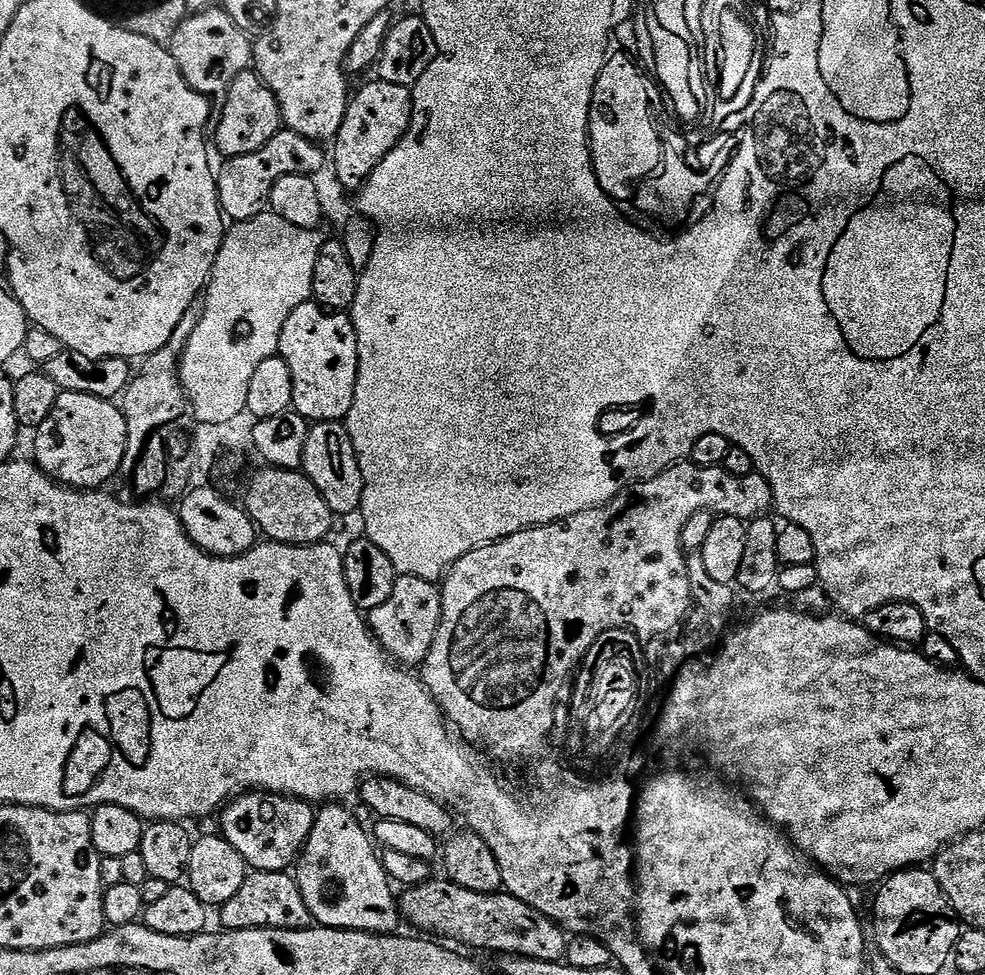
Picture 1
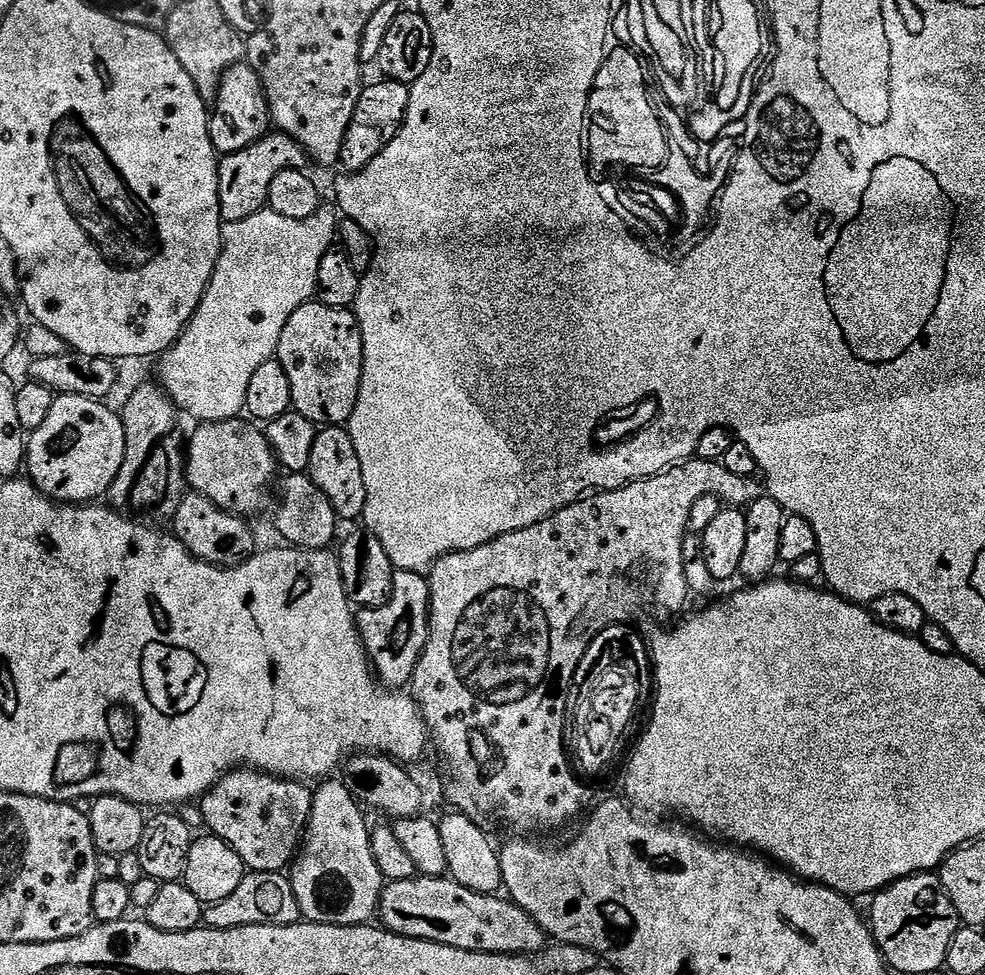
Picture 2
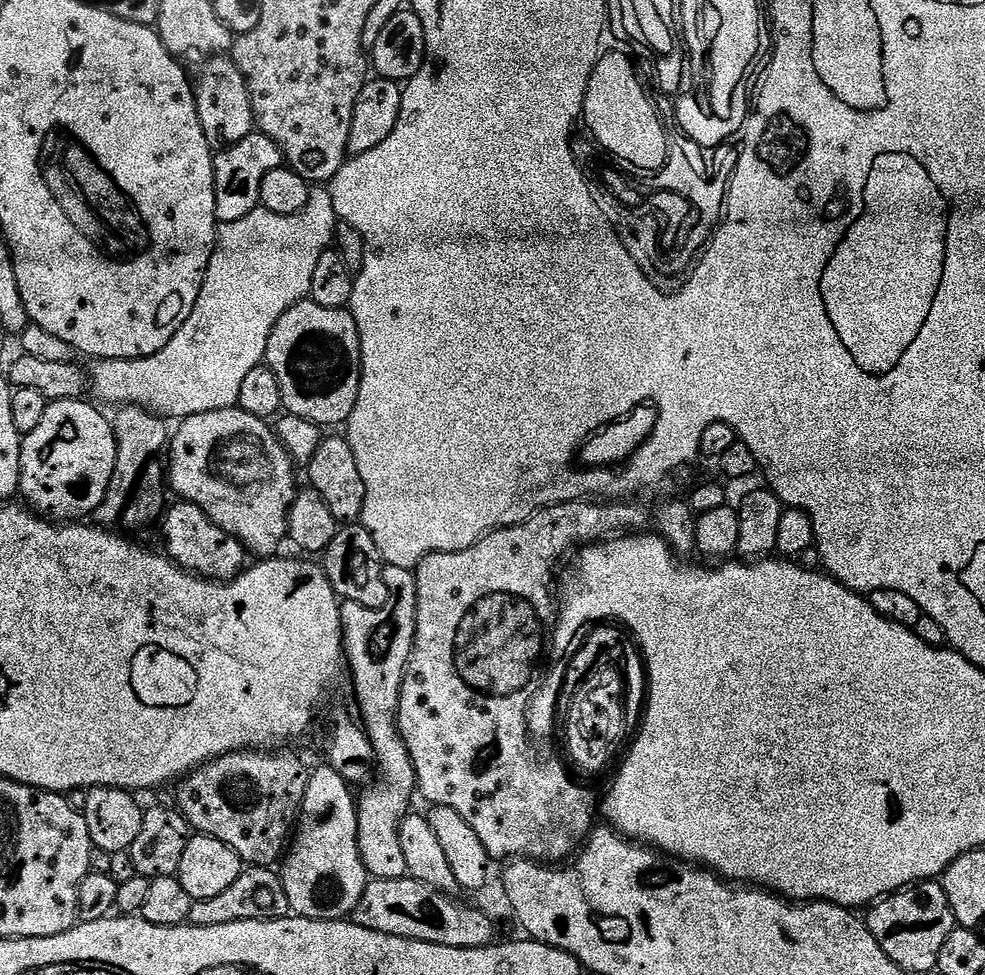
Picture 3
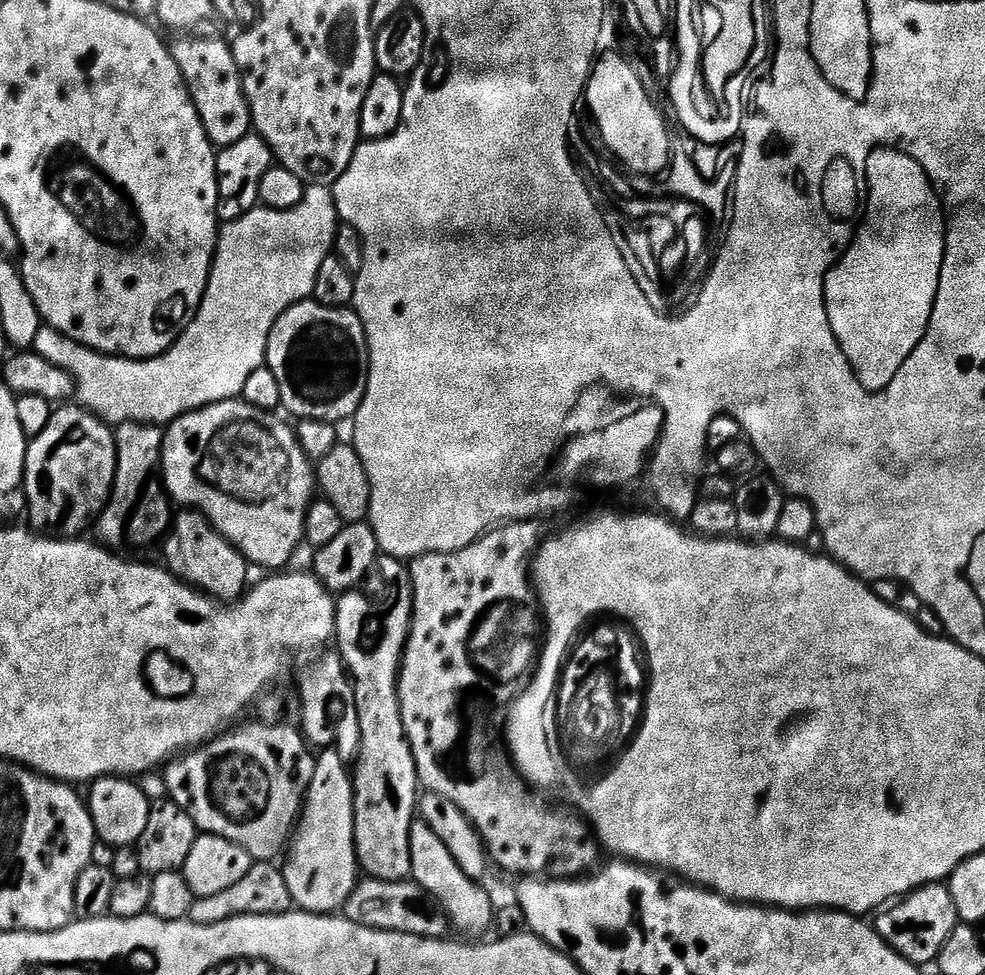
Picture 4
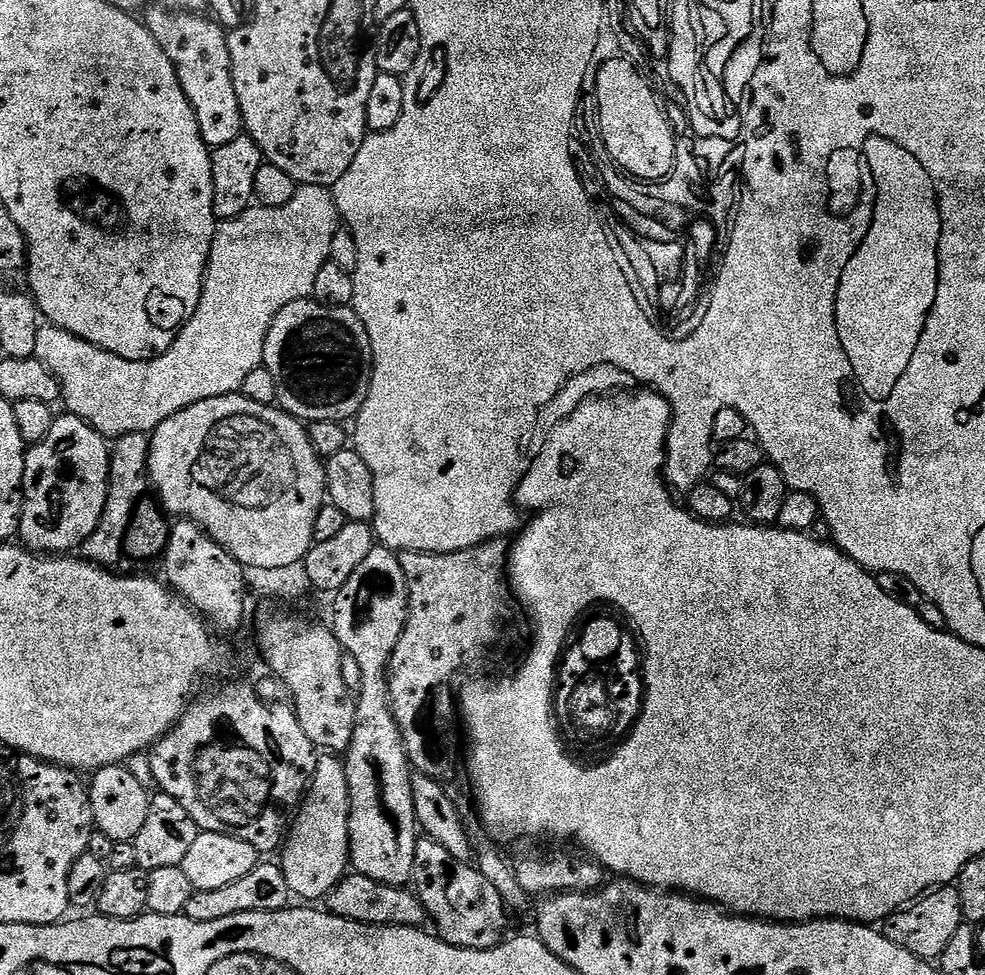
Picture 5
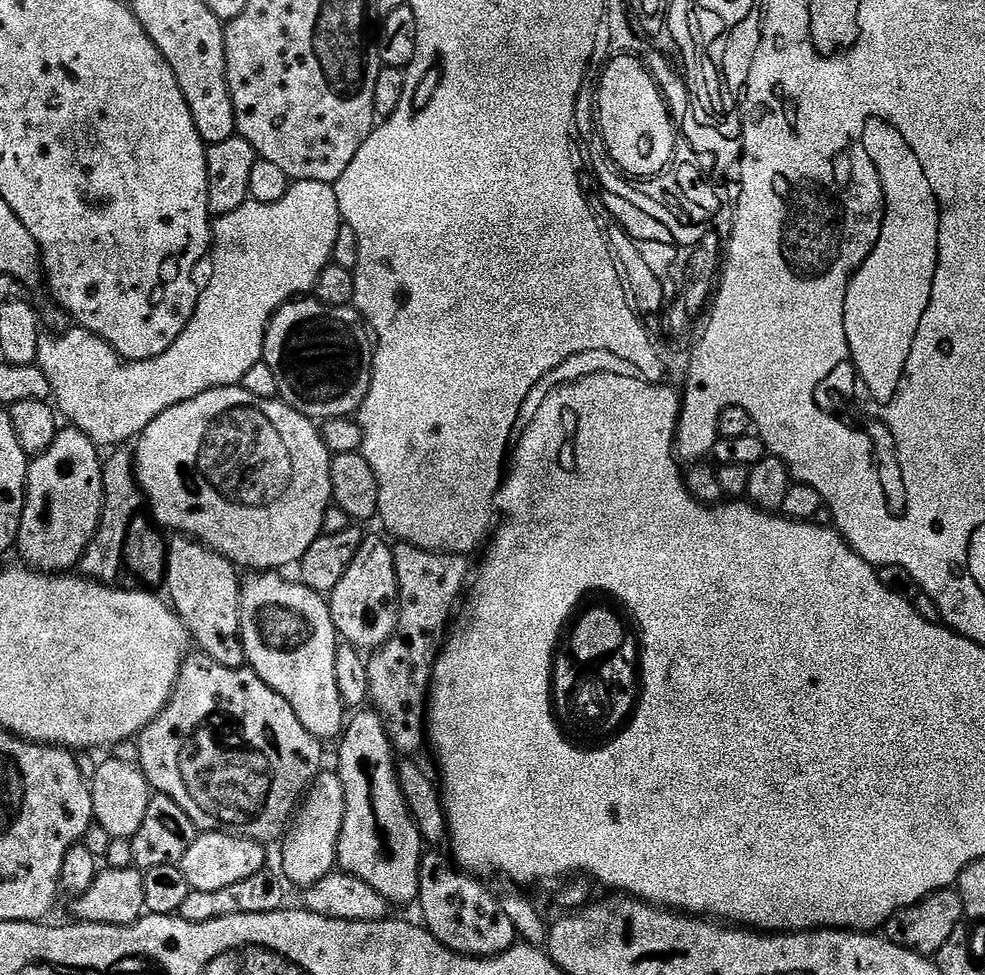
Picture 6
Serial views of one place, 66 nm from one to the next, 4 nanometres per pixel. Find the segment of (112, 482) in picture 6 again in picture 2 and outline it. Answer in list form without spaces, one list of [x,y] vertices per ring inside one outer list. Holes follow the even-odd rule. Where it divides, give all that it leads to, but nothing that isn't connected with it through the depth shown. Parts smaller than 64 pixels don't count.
[[[152,382],[138,385],[129,394],[124,409],[119,409],[118,415],[126,434],[126,454],[122,458],[122,466],[118,469],[118,478],[114,478],[106,500],[111,507],[120,510],[128,504],[130,494],[134,490],[134,482],[138,478],[138,470],[146,466],[146,458],[150,458],[152,451],[161,447],[164,439],[175,430],[178,409],[159,383]]]

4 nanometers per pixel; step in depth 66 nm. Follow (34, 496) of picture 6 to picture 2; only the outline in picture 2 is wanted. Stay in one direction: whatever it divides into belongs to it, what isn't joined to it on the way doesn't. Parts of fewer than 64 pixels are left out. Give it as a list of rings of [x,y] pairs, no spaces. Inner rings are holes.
[[[60,394],[53,399],[46,422],[42,422],[42,426],[31,432],[26,440],[26,476],[39,492],[61,504],[81,505],[107,497],[114,478],[118,478],[118,469],[126,454],[126,434],[119,415],[111,412],[106,405],[85,396]]]

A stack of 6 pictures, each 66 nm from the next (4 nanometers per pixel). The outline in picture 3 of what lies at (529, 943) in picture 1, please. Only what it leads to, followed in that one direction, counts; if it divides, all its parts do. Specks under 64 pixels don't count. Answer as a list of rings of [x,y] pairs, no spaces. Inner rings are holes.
[[[411,875],[393,880],[369,879],[368,886],[364,891],[364,897],[356,907],[354,913],[355,923],[361,924],[382,934],[401,936],[411,940],[422,942],[434,942],[438,946],[454,946],[455,948],[484,948],[487,944],[497,939],[496,924],[480,908],[467,904],[464,900],[455,900],[455,895],[442,892],[440,889],[430,886],[425,880],[418,880]]]

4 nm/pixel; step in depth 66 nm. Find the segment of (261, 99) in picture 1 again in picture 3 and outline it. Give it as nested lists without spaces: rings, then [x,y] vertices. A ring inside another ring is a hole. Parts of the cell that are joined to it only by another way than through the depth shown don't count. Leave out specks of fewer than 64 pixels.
[[[227,55],[205,59],[200,68],[200,84],[195,85],[198,118],[208,143],[227,146],[242,142],[257,127],[256,112],[252,109],[252,94],[248,82],[235,60]]]

